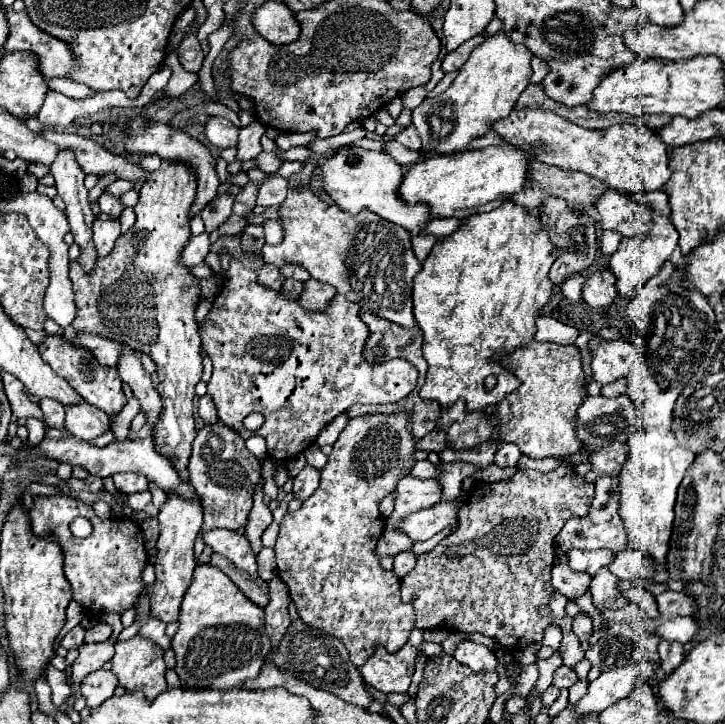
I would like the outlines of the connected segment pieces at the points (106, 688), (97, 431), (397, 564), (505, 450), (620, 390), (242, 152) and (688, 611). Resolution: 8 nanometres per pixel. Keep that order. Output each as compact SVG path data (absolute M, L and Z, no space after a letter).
M98 670L98 672L88 674L88 676L82 680L80 692L82 692L82 696L86 698L88 706L90 706L90 708L96 708L96 706L100 706L104 700L112 698L116 686L118 686L116 676L112 676L110 670Z
M80 400L78 404L66 406L64 430L80 440L94 440L110 428L108 416L98 408L92 408L88 402Z
M408 548L408 550L394 556L394 572L396 572L398 578L408 574L414 566L416 566L416 554L414 554L412 548Z
M500 444L494 454L494 464L500 468L516 466L518 458L520 458L520 448L516 444Z
M618 380L618 382L612 382L608 386L602 386L602 396L606 398L612 398L612 396L620 396L620 394L626 394L626 386L628 386L628 380Z
M256 120L240 130L240 136L238 136L238 154L236 154L236 158L240 162L254 160L262 152L260 138L262 138L264 132L266 132L266 128L260 122L256 122Z
M662 592L656 596L658 612L670 620L678 616L692 616L692 604L688 604L688 596L684 592Z

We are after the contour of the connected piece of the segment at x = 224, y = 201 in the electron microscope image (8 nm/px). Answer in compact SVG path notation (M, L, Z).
M224 194L220 198L214 198L204 210L202 210L202 220L206 224L206 232L216 230L220 224L224 224L232 212L232 202L234 198L230 194Z

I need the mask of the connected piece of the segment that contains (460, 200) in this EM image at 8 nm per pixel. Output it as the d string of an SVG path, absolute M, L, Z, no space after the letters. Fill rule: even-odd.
M508 144L488 146L482 150L454 152L446 156L432 156L420 160L406 170L400 188L396 188L398 198L406 204L426 204L430 208L430 218L466 218L480 212L490 212L498 208L504 198L510 198L526 182L528 162L534 160L532 154L510 148Z

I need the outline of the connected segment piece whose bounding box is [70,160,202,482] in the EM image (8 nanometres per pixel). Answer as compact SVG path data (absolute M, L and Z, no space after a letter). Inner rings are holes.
M174 160L162 168L158 168L142 186L140 200L134 208L136 212L136 224L130 232L122 234L116 240L116 248L112 254L98 258L96 272L92 276L84 276L80 272L80 264L70 262L70 280L74 284L76 294L76 308L78 316L72 324L72 328L96 332L100 336L106 336L110 340L116 340L140 354L148 354L156 364L156 374L160 378L158 394L162 398L162 410L158 416L158 422L154 426L154 450L162 456L168 456L168 460L176 460L174 470L178 472L182 482L188 482L188 458L192 450L192 442L196 438L196 422L194 422L194 386L200 382L202 376L202 350L200 350L200 334L198 324L194 318L196 312L196 300L200 298L200 286L196 284L198 278L194 278L188 268L178 264L178 256L186 242L190 240L190 218L188 208L192 206L192 200L196 196L196 174L188 164L182 160Z

